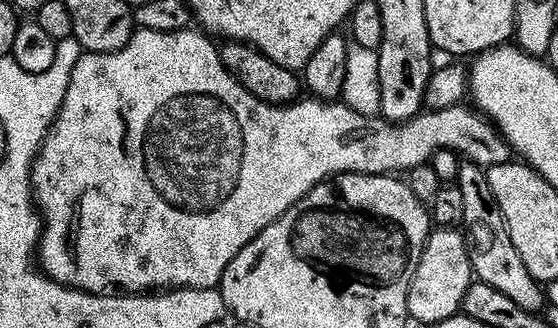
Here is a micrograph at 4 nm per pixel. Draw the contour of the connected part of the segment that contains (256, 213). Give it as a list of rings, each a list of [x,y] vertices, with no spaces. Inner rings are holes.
[[[137,29],[129,38],[129,43],[123,45],[123,49],[115,53],[87,51],[81,54],[79,61],[75,61],[75,69],[71,69],[71,77],[63,93],[61,107],[57,110],[57,116],[53,118],[53,125],[45,134],[40,149],[37,150],[33,172],[29,178],[33,182],[33,201],[39,208],[43,224],[39,240],[39,267],[56,283],[62,283],[64,287],[74,287],[77,291],[94,293],[109,293],[114,289],[121,293],[156,293],[179,287],[216,288],[221,282],[227,265],[236,257],[239,249],[247,246],[258,233],[267,229],[267,225],[271,225],[271,221],[278,219],[291,205],[299,202],[316,183],[324,183],[325,180],[342,173],[358,175],[407,173],[415,165],[430,162],[437,150],[451,150],[458,157],[475,162],[482,168],[496,163],[510,162],[511,148],[508,141],[480,111],[469,105],[458,105],[438,111],[425,109],[403,123],[390,123],[388,119],[380,117],[361,116],[341,101],[333,101],[326,105],[319,98],[305,97],[307,99],[302,98],[292,105],[262,106],[261,123],[253,123],[257,119],[259,101],[250,91],[241,90],[237,82],[227,73],[227,69],[221,64],[218,44],[216,42],[213,44],[214,40],[208,34],[193,30],[159,33]],[[204,103],[213,110],[215,118],[222,119],[225,123],[195,124],[194,133],[213,135],[214,143],[189,143],[189,127],[181,123],[185,119],[184,107],[201,107]]]

